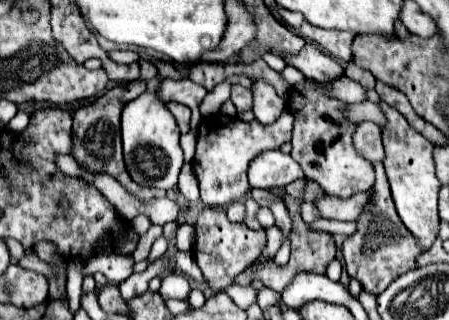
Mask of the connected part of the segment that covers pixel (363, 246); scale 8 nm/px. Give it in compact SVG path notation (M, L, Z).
M378 162L378 164L374 164L374 170L376 170L374 196L372 196L370 204L364 208L362 216L358 218L358 232L342 244L342 254L344 254L346 270L348 270L350 278L356 278L368 294L378 296L380 292L384 292L390 286L390 282L394 282L402 274L418 268L416 260L422 254L422 248L418 246L418 240L408 232L408 228L400 220L400 216L396 214L384 166Z

